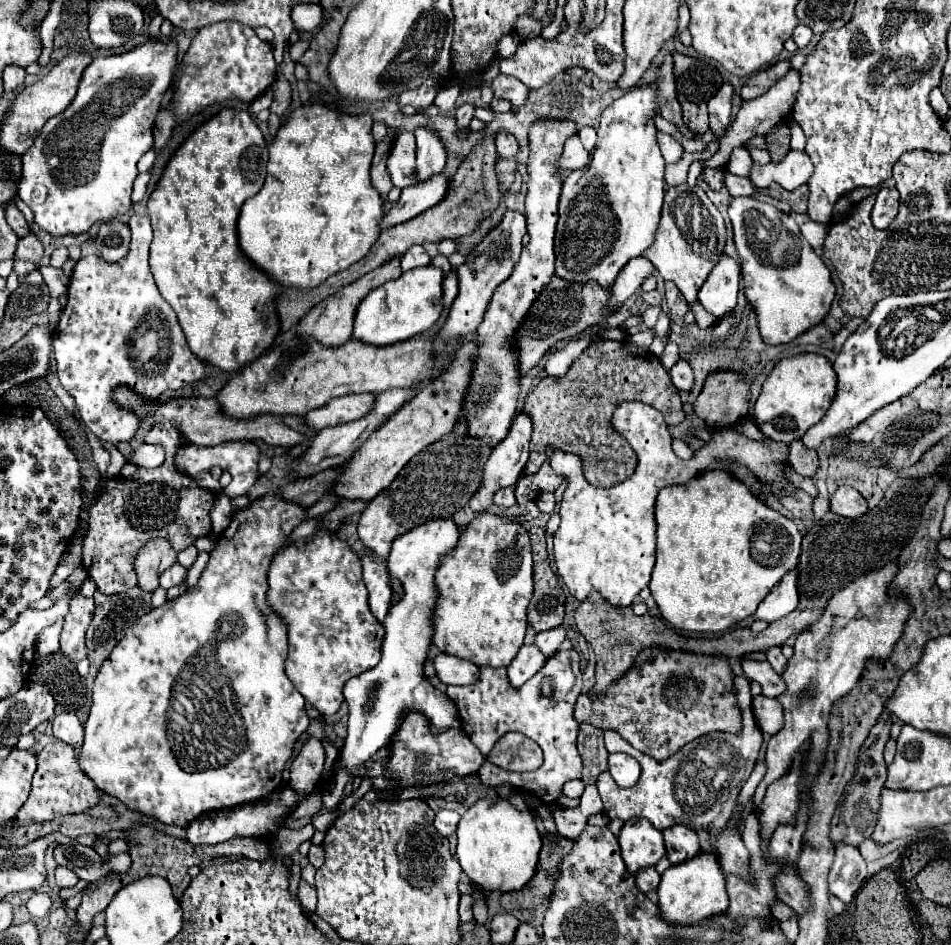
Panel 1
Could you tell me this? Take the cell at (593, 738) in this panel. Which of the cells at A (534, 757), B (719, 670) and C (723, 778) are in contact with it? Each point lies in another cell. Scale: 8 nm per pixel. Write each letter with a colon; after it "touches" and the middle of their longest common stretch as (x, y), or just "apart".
A: apart
B: touches (593, 725)
C: touches (604, 742)

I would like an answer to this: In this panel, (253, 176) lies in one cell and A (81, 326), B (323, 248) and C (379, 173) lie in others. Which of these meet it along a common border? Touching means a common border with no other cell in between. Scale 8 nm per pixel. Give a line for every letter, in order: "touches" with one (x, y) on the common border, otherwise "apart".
A: touches (164, 298)
B: touches (239, 245)
C: apart

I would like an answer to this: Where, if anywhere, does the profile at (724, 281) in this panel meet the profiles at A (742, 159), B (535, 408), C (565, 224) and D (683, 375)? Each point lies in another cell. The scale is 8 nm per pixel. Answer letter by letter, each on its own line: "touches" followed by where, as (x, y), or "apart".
A: apart
B: apart
C: apart
D: apart

